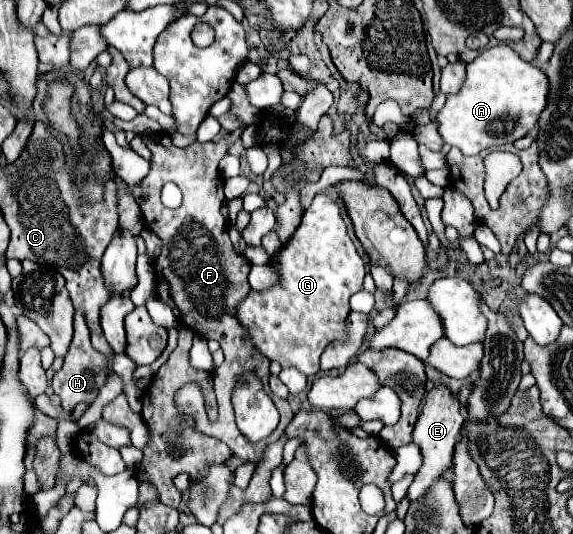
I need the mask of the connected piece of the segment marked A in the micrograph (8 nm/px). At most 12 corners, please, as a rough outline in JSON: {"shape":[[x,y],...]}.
{"shape":[[507,44],[467,64],[437,114],[465,156],[523,138],[547,76]]}

